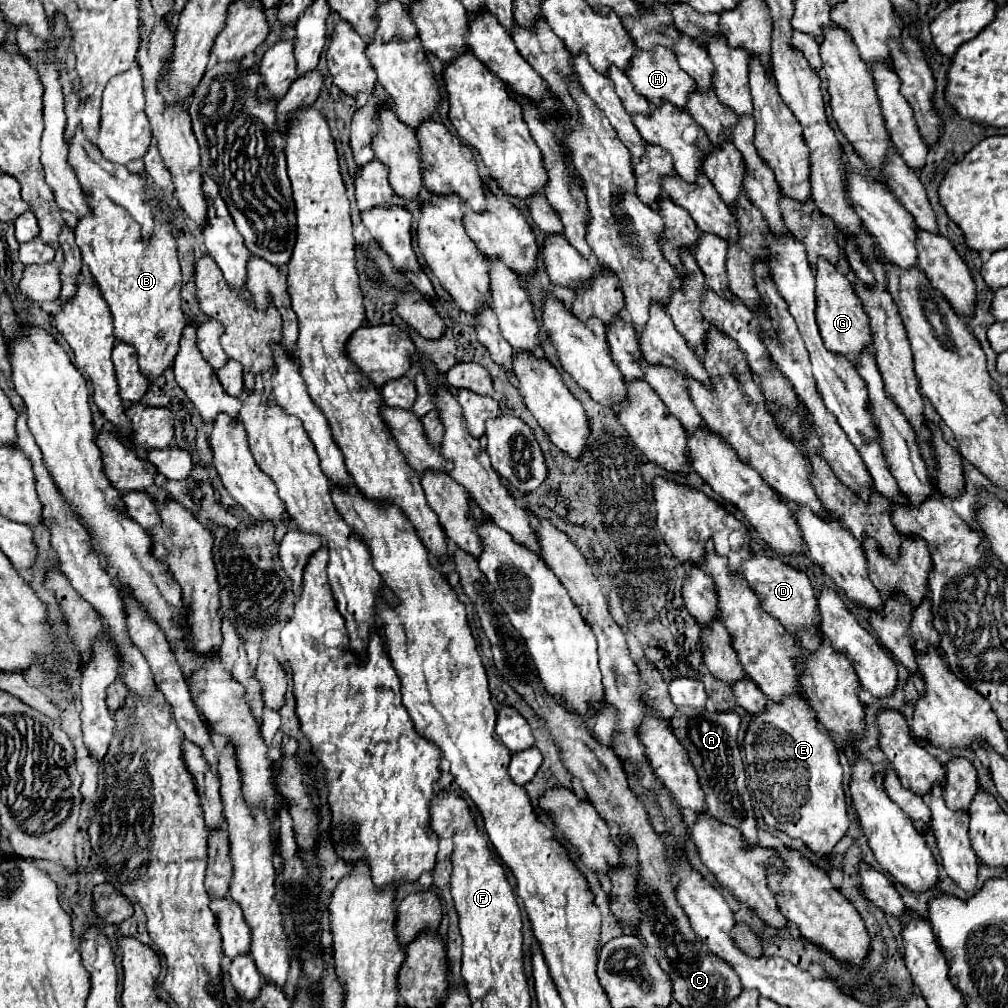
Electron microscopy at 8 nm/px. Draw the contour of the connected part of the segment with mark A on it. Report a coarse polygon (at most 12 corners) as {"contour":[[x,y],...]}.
{"contour":[[684,706],[668,726],[712,818],[758,844],[732,710]]}

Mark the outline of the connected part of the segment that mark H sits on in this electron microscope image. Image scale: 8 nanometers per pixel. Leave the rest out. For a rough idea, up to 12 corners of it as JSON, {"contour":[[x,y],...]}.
{"contour":[[672,50],[638,52],[634,90],[656,108],[686,108],[696,82]]}

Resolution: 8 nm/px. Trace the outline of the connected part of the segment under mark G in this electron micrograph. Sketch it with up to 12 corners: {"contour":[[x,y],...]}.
{"contour":[[824,258],[816,322],[824,346],[858,366],[872,348],[862,302]]}

